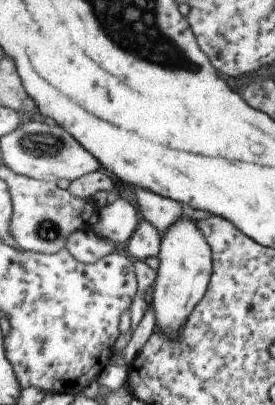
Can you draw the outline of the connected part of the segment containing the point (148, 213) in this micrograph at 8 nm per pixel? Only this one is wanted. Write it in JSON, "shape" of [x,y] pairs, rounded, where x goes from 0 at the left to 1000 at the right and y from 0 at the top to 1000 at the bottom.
{"shape":[[[491,459],[491,481],[513,541],[556,556],[578,578],[600,575],[629,551],[651,548],[665,506],[629,491],[564,479],[553,472]]]}

